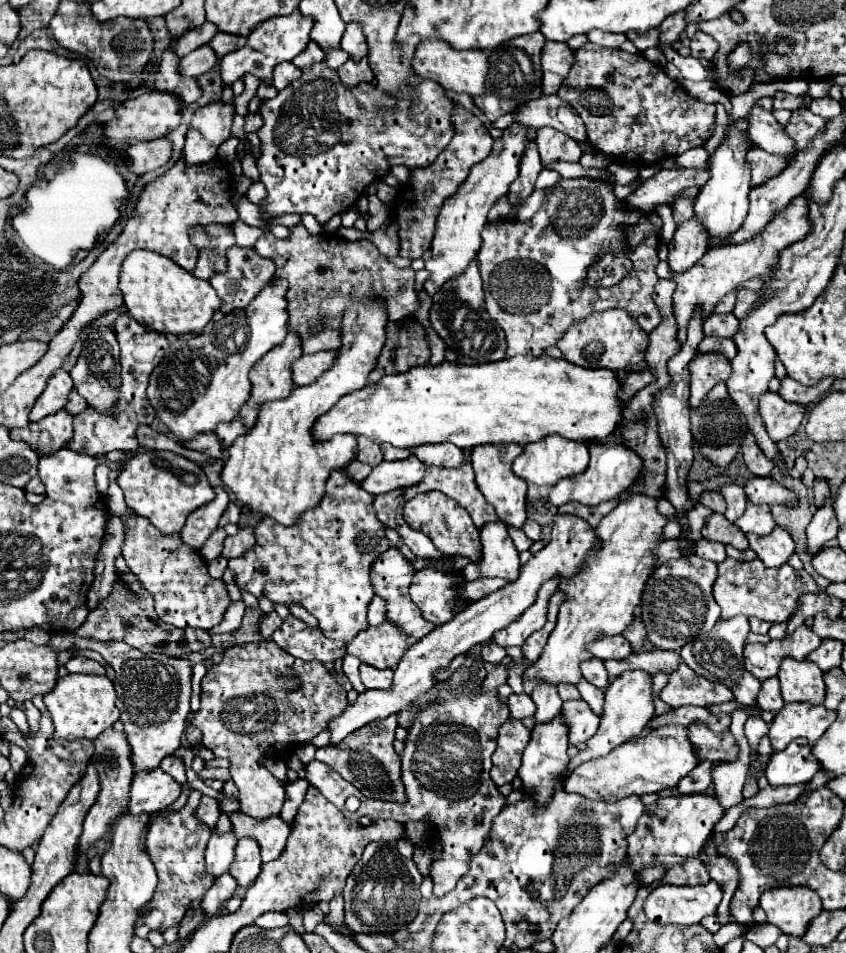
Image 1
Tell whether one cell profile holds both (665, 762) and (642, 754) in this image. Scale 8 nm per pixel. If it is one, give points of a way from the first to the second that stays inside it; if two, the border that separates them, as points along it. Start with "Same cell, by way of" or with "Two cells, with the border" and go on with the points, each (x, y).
Same cell, by way of (651, 771)

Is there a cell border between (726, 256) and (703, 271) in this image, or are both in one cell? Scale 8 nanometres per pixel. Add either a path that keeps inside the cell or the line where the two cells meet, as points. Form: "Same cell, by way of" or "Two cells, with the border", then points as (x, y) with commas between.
Same cell, by way of (713, 272)

